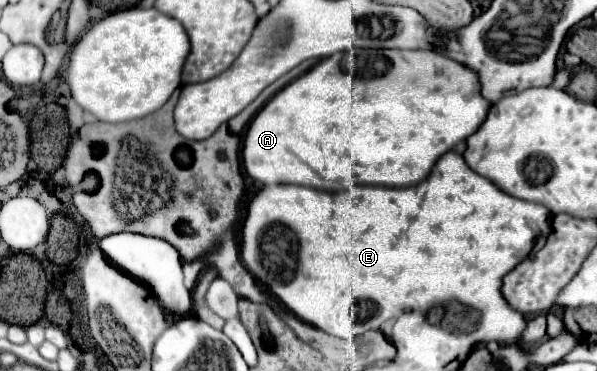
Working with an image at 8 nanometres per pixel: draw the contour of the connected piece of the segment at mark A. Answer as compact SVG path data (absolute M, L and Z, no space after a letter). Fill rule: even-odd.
M351 49L347 53L335 53L333 57L321 59L313 69L291 81L287 87L283 87L279 93L275 93L267 105L255 115L251 121L245 141L243 141L243 165L249 177L263 185L271 183L293 183L293 185L303 185L303 187L313 187L321 191L343 191L351 189L355 185L387 185L387 187L407 187L423 181L437 159L453 149L459 141L467 139L473 135L479 125L485 121L487 111L489 111L489 101L481 97L481 85L479 77L475 71L469 67L447 59L443 55L431 53L431 51L401 51L401 49Z

